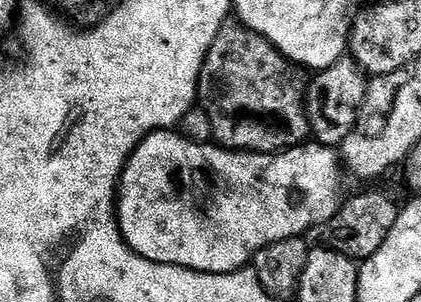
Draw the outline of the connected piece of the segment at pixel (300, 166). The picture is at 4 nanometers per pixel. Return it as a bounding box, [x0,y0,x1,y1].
[117,131,336,273]

